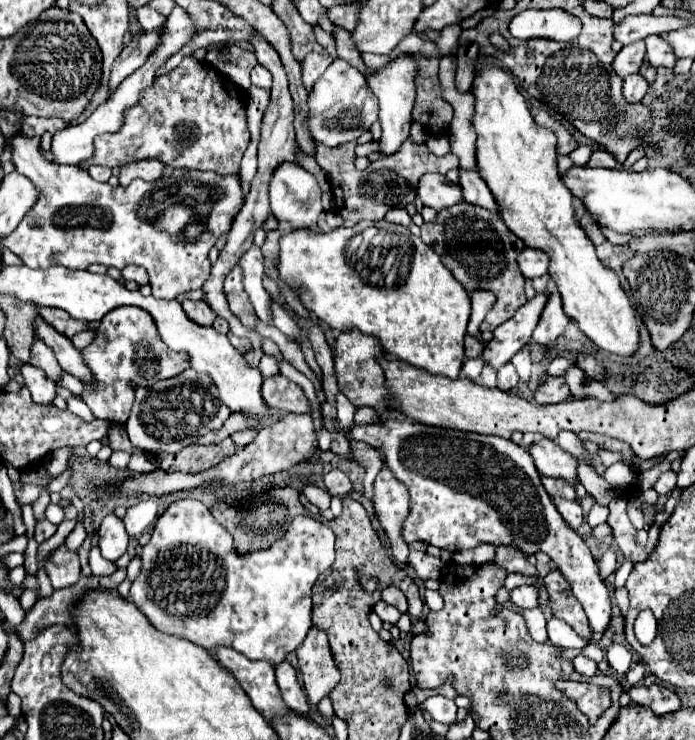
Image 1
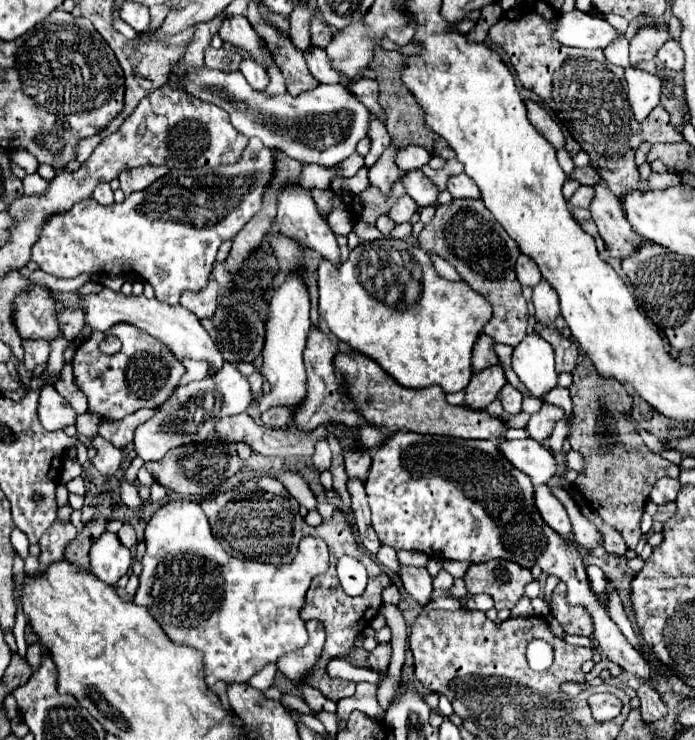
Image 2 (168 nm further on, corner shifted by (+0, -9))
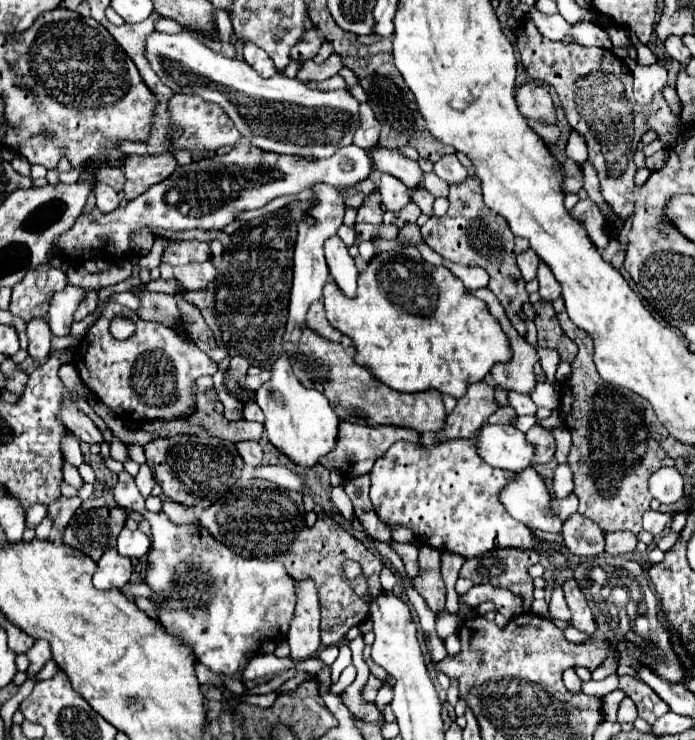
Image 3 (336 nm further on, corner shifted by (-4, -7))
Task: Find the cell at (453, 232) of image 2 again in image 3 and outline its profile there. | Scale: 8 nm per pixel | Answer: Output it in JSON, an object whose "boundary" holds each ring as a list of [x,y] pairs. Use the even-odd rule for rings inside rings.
{"boundary":[[[473,174],[467,176],[465,182],[451,186],[447,214],[443,218],[431,216],[429,222],[425,226],[421,226],[421,236],[423,236],[423,242],[429,248],[433,248],[439,256],[443,256],[445,260],[465,264],[465,266],[485,268],[491,278],[487,288],[499,298],[499,302],[503,304],[505,314],[511,320],[511,324],[515,326],[515,330],[521,336],[525,336],[527,328],[525,328],[525,322],[519,318],[519,310],[521,310],[523,302],[529,298],[529,294],[525,290],[525,280],[521,278],[521,274],[517,270],[515,258],[517,258],[517,254],[521,254],[523,250],[529,248],[529,242],[515,236],[511,232],[507,220],[483,204],[481,182]]]}

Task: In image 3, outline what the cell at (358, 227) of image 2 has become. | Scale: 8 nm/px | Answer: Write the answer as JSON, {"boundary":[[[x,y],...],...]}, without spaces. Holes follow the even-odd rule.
{"boundary":[[[407,224],[407,226],[399,232],[399,240],[403,240],[403,242],[411,242],[413,246],[421,244],[423,238],[421,238],[421,234],[419,234],[419,226],[417,226],[417,224]]]}

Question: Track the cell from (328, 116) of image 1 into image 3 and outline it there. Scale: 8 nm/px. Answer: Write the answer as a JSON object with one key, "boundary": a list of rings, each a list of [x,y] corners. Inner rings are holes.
{"boundary":[[[151,32],[145,42],[145,58],[161,82],[175,94],[197,94],[207,102],[219,104],[241,136],[265,152],[311,156],[315,160],[329,158],[341,146],[353,142],[359,126],[359,102],[347,90],[311,90],[297,82],[297,78],[283,74],[263,78],[247,62],[225,58],[187,32]]]}

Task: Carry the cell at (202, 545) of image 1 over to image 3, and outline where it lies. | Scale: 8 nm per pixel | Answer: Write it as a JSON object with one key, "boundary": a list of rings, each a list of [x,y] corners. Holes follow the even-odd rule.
{"boundary":[[[145,512],[143,514],[149,524],[151,524],[151,532],[153,532],[153,546],[147,554],[147,586],[161,598],[161,606],[157,608],[157,614],[163,622],[163,626],[167,628],[169,634],[179,636],[193,652],[193,656],[197,658],[197,662],[205,664],[211,672],[215,674],[223,674],[223,676],[241,676],[241,672],[247,666],[247,656],[257,656],[257,654],[271,654],[275,650],[275,646],[285,640],[287,630],[289,630],[289,622],[293,618],[293,610],[295,610],[295,584],[293,578],[287,574],[285,566],[277,560],[261,560],[261,558],[247,558],[241,554],[231,552],[227,546],[219,544],[215,538],[211,538],[211,534],[201,526],[201,524],[189,524],[189,526],[175,526],[163,512]]]}

